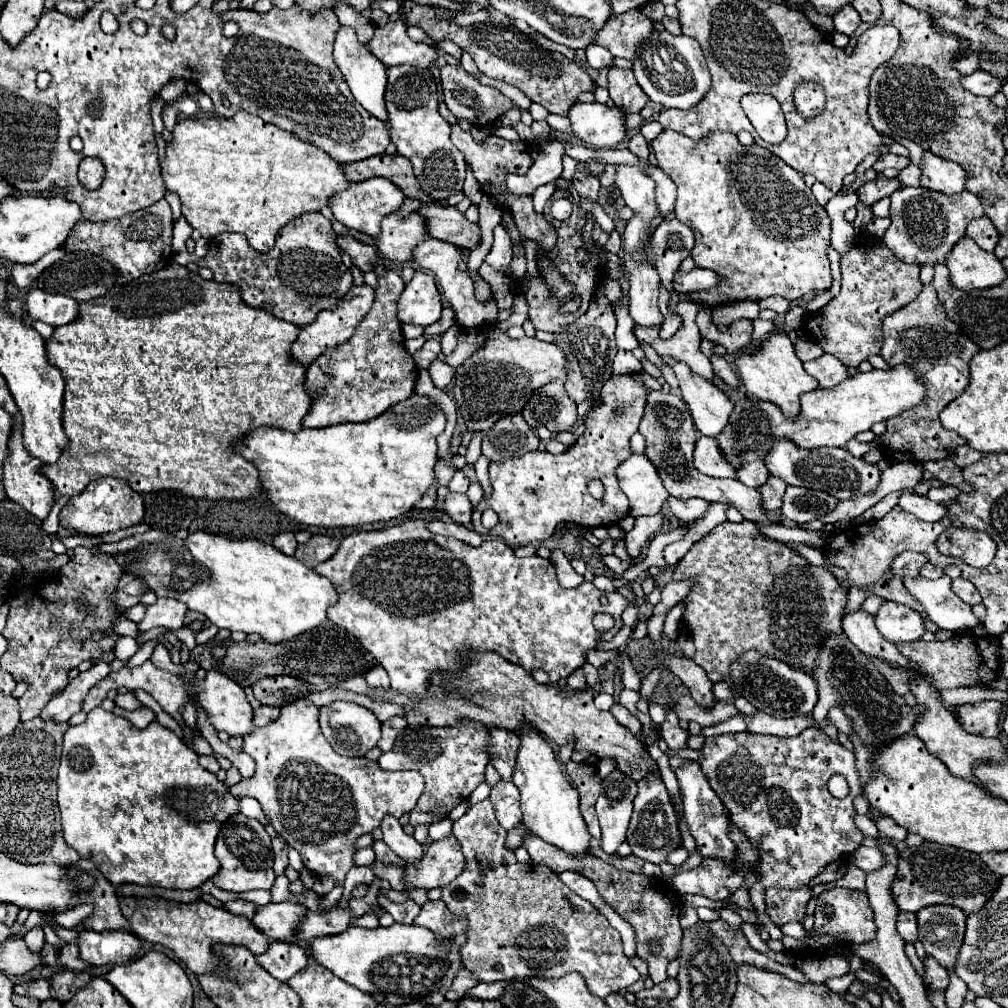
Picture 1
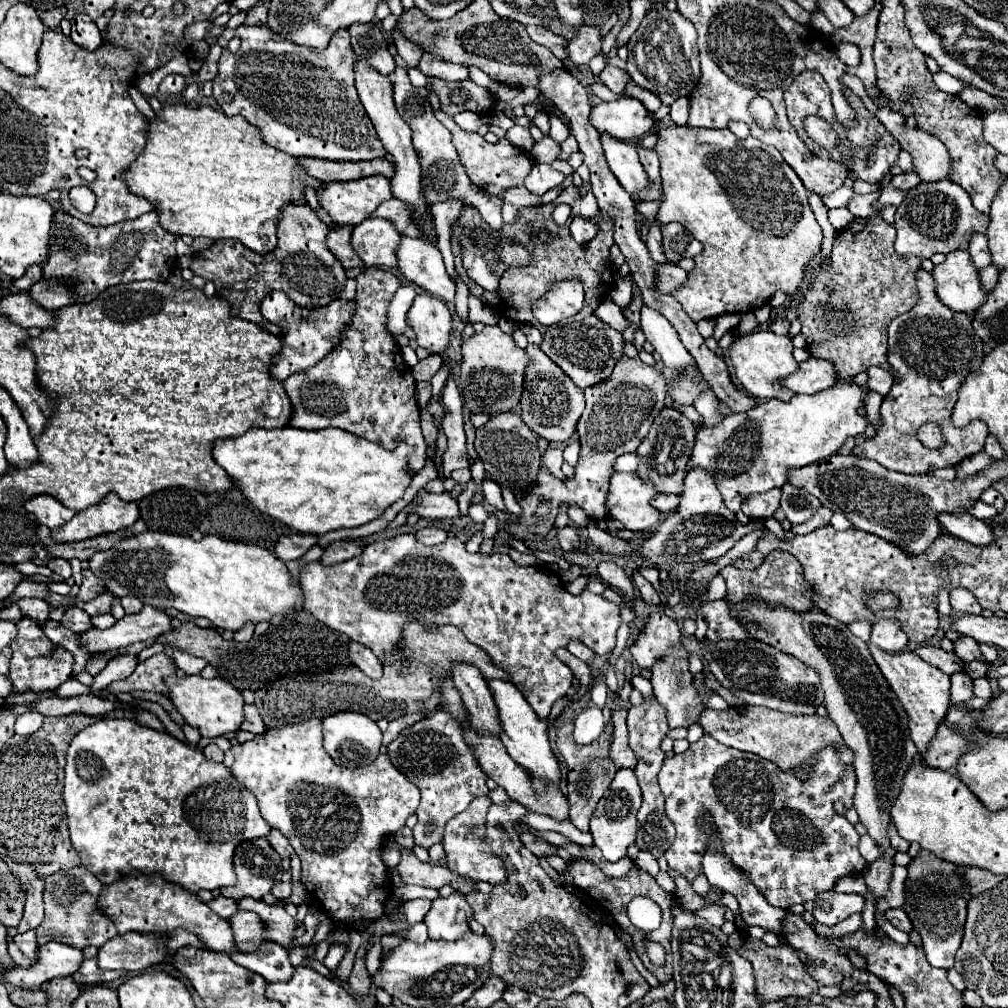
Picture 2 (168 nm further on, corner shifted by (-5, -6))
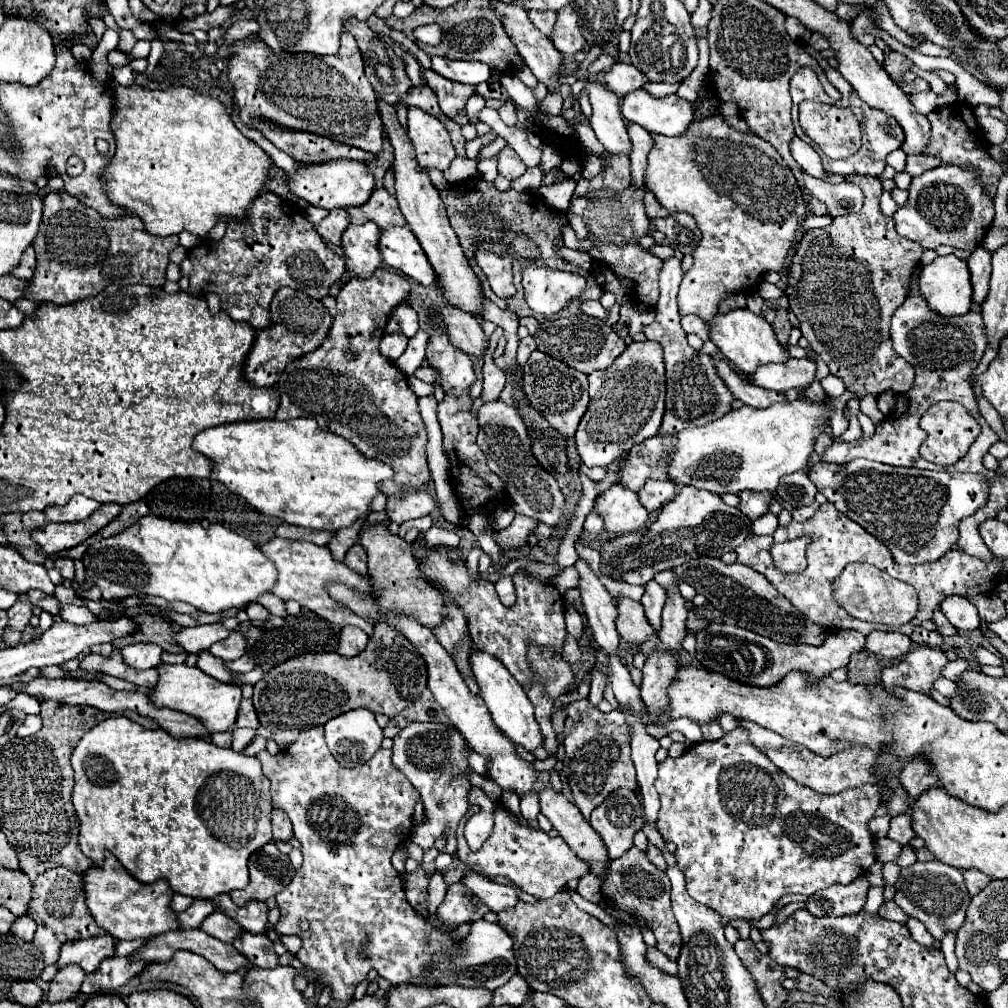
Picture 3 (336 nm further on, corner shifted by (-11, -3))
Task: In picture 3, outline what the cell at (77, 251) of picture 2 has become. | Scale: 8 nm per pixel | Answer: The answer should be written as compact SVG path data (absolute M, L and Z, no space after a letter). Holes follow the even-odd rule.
M48 192L44 196L44 216L32 242L36 250L36 270L32 280L28 282L28 300L42 304L70 304L76 300L84 300L88 296L96 296L108 284L148 284L160 288L166 282L166 266L168 254L178 246L178 236L152 236L144 230L142 222L136 216L120 216L120 218L102 218L94 208L82 206L72 194L68 192Z

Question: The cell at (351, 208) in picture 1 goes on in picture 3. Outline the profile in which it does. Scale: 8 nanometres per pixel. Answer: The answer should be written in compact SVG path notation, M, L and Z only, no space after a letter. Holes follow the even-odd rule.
M330 160L328 164L304 164L298 162L294 174L288 174L286 184L290 192L312 206L318 208L346 208L346 206L362 206L370 198L374 190L374 176L366 170L362 162L356 160Z

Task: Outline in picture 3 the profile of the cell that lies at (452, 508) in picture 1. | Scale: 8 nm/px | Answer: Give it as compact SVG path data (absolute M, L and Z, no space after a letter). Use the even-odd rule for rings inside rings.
M428 492L418 494L404 494L404 496L388 496L386 514L390 522L402 524L412 518L422 518L436 508L436 502Z

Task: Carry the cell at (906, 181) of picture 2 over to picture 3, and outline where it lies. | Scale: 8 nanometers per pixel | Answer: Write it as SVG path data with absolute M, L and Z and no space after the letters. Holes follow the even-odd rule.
M928 154L908 156L908 160L906 160L906 172L910 176L918 176L918 174L922 174L926 170L936 168L936 166L940 166L940 160L936 156L928 156Z

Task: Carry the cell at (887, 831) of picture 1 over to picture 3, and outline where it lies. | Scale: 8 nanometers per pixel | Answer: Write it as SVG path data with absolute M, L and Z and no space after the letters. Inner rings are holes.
M906 812L906 814L900 814L900 816L894 816L890 820L890 830L888 830L888 838L898 842L898 844L908 844L916 834L912 830L912 816Z

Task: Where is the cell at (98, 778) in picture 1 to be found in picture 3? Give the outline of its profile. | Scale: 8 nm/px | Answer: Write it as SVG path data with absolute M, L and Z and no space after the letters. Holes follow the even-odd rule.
M126 716L118 718L106 718L104 722L96 724L74 748L72 752L72 768L74 768L74 792L72 792L72 804L76 808L78 820L80 820L80 848L82 852L92 858L94 864L100 864L104 860L104 850L110 850L120 864L140 882L150 884L154 880L168 880L170 888L178 894L192 896L192 898L214 898L222 892L232 892L232 890L242 890L248 886L248 858L254 850L262 848L264 844L272 842L272 824L270 824L270 812L272 812L272 802L270 802L270 780L262 774L260 760L256 756L246 756L242 752L236 752L232 748L218 748L210 740L196 740L196 738L186 738L186 740L176 740L162 728L158 730L146 730L140 724L128 720Z

